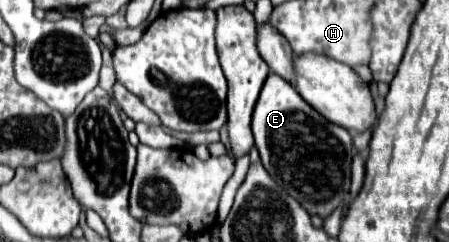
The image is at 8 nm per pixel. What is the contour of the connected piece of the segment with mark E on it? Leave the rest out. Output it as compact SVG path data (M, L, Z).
M270 73L252 115L252 133L270 177L310 213L326 219L348 195L352 165L352 135L326 121L280 75Z

